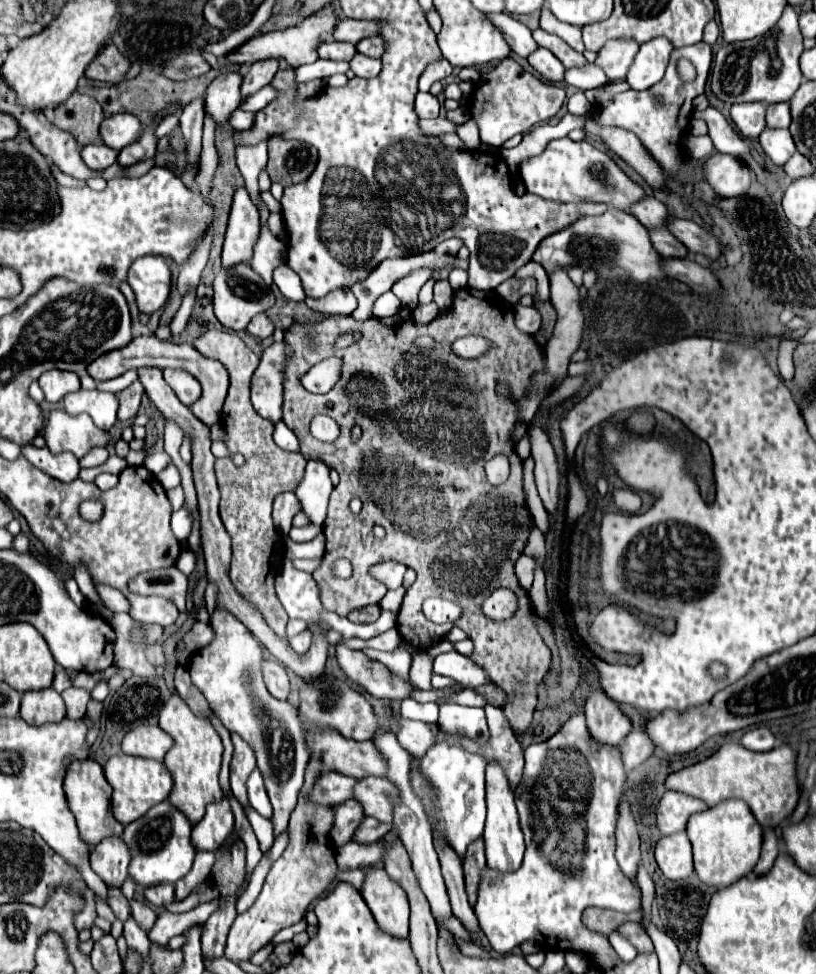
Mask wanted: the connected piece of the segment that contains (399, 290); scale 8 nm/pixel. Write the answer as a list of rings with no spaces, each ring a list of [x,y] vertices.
[[[428,268],[417,270],[393,286],[393,294],[401,300],[401,306],[413,311],[418,306],[418,294],[423,284],[430,279],[432,271]]]

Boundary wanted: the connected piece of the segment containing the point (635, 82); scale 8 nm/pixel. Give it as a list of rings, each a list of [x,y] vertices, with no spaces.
[[[653,38],[653,40],[641,44],[641,48],[627,72],[629,88],[647,90],[653,84],[657,84],[665,74],[671,50],[673,50],[673,46],[665,38]]]

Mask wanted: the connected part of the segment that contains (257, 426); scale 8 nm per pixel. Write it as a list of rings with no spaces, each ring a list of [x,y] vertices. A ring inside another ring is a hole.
[[[209,330],[193,344],[203,356],[215,358],[223,362],[223,366],[229,370],[231,386],[229,394],[223,406],[221,420],[227,428],[227,448],[233,454],[241,454],[245,462],[241,466],[235,466],[231,458],[217,458],[215,460],[215,476],[221,492],[221,504],[219,514],[221,520],[233,540],[233,558],[231,558],[231,570],[229,578],[235,590],[257,610],[261,612],[263,620],[271,626],[271,630],[287,638],[285,626],[287,626],[287,612],[281,606],[277,594],[275,594],[275,576],[281,568],[283,560],[279,554],[279,534],[275,530],[273,518],[271,518],[271,506],[277,494],[295,490],[299,486],[299,480],[303,480],[305,464],[307,460],[301,454],[291,454],[281,450],[273,442],[273,422],[261,418],[249,400],[249,382],[259,366],[259,356],[251,352],[251,348],[245,346],[245,342],[231,332],[223,330]]]

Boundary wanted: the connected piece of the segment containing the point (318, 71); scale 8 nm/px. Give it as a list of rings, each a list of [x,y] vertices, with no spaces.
[[[315,60],[313,64],[307,64],[307,66],[299,66],[295,68],[295,78],[297,82],[307,82],[307,80],[315,80],[315,78],[329,78],[337,72],[347,72],[349,70],[349,62],[343,62],[343,60]]]

